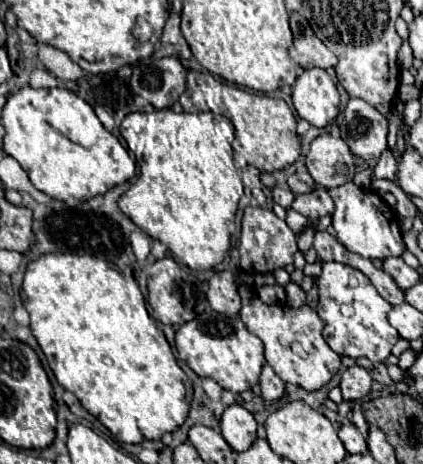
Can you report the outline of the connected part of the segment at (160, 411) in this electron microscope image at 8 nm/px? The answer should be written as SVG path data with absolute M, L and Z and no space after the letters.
M43 254L41 258L33 260L27 264L27 270L23 274L23 296L25 296L25 308L31 316L31 332L33 336L37 338L41 350L45 352L47 356L47 362L49 362L49 368L53 370L57 382L73 392L81 406L91 414L95 416L105 428L109 428L109 432L119 440L119 442L127 442L127 444L139 444L141 442L141 436L147 438L147 440L159 440L165 432L175 432L187 418L187 412L189 412L189 402L191 402L191 396L193 396L193 390L191 390L191 380L187 378L187 374L179 368L173 352L171 352L171 346L169 342L165 340L165 334L157 328L155 320L147 314L147 308L145 308L145 300L143 300L143 294L139 290L139 286L135 282L127 282L115 268L111 268L107 262L95 258L95 256L89 256L89 254L83 254L83 256L77 256L77 254Z

